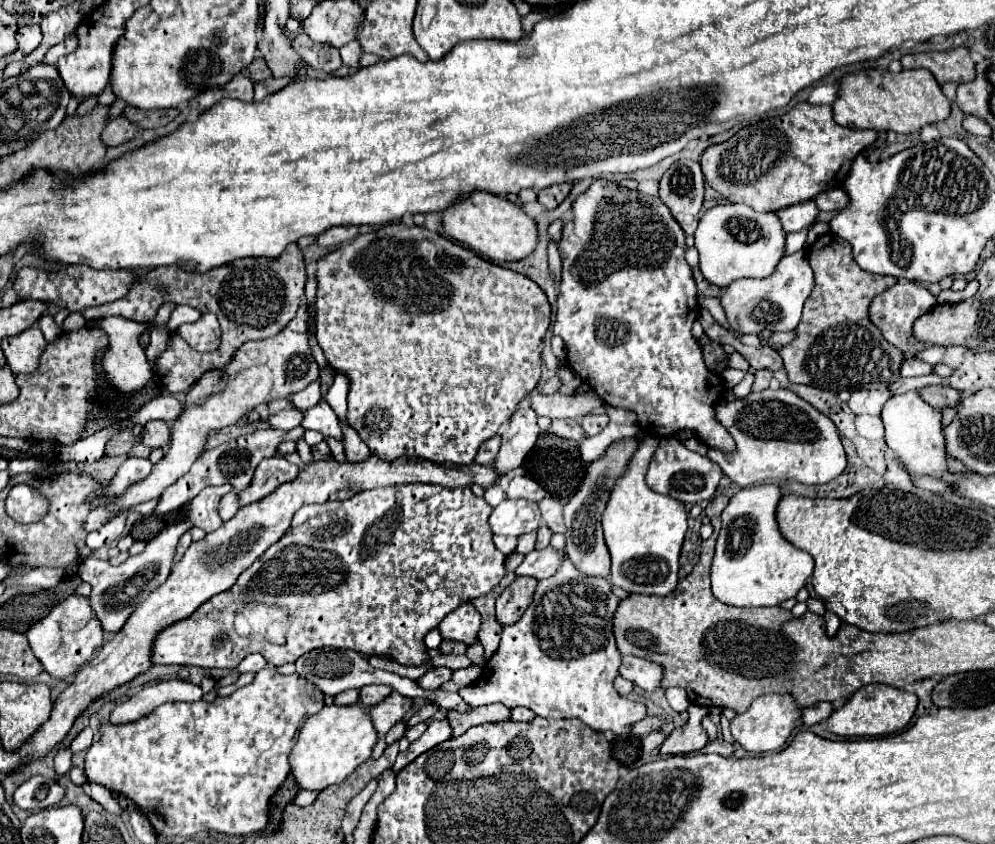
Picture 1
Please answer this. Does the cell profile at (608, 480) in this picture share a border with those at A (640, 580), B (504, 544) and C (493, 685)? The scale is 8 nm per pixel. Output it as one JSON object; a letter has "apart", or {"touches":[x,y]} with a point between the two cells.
{"A":{"touches":[605,507]},"B":"apart","C":{"touches":[585,573]}}

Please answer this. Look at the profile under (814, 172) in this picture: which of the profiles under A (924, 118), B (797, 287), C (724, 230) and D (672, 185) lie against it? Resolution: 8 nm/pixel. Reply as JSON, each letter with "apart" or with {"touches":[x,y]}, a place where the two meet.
{"A":{"touches":[848,126]},"B":"apart","C":{"touches":[752,208]},"D":{"touches":[701,171]}}

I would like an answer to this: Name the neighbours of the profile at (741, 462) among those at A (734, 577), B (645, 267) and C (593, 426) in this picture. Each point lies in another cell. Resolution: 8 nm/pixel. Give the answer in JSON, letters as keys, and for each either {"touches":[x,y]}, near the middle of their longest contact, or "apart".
{"A":{"touches":[762,483]},"B":{"touches":[725,430]},"C":"apart"}

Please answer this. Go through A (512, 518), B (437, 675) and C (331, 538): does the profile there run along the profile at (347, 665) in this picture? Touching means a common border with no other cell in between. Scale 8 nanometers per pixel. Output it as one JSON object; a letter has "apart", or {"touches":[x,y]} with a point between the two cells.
{"A":"apart","B":{"touches":[424,688]},"C":{"touches":[332,647]}}

